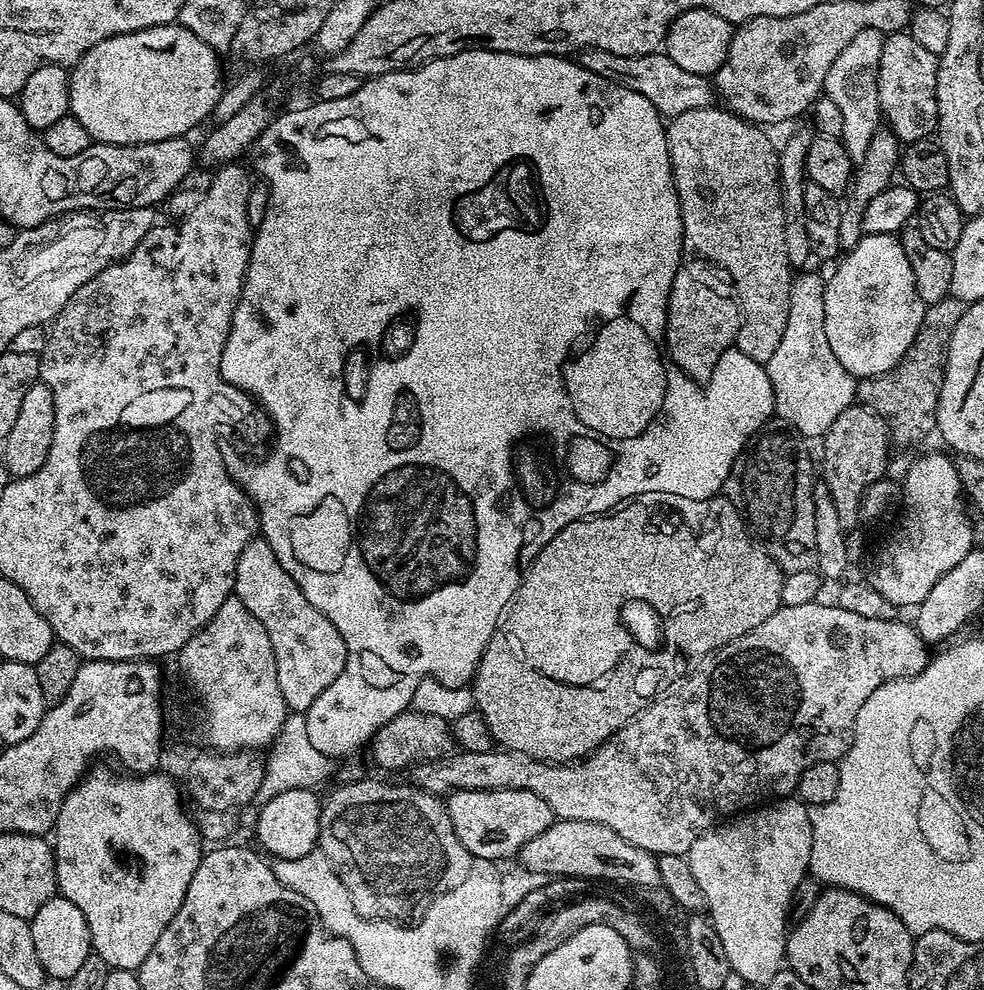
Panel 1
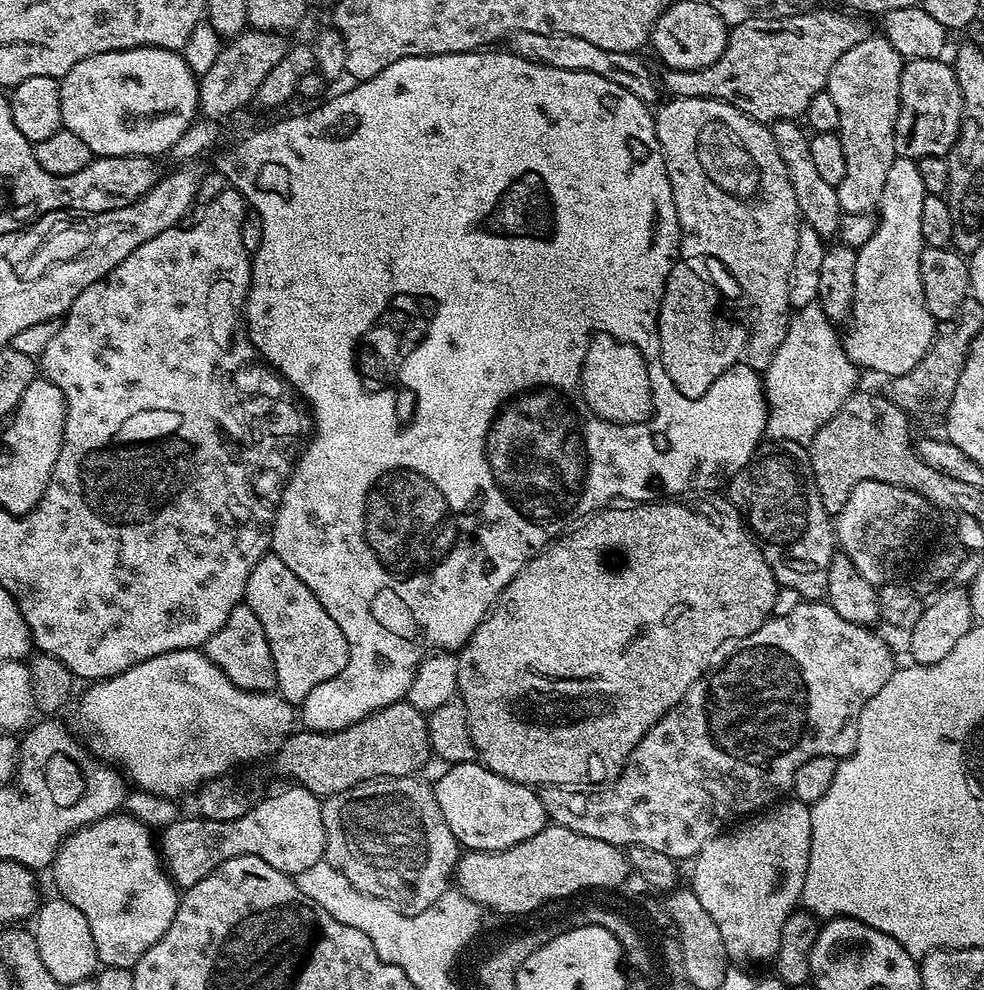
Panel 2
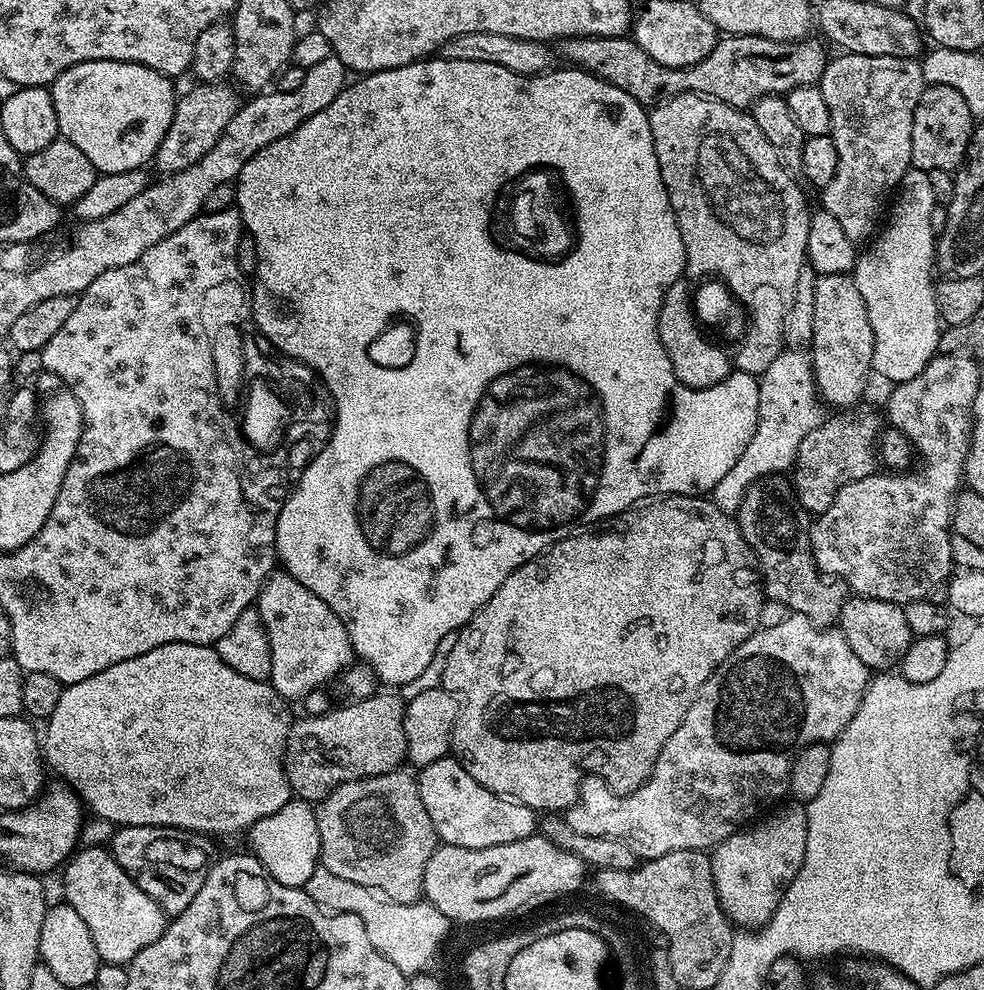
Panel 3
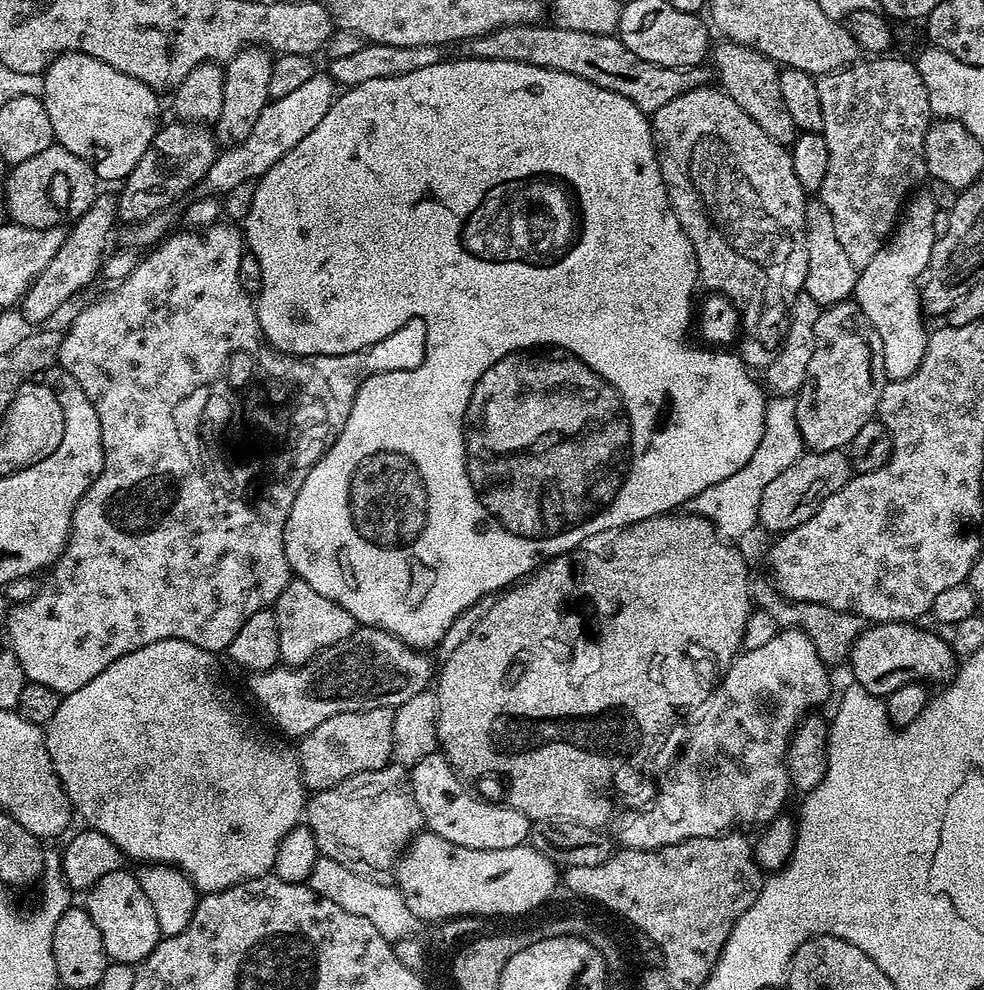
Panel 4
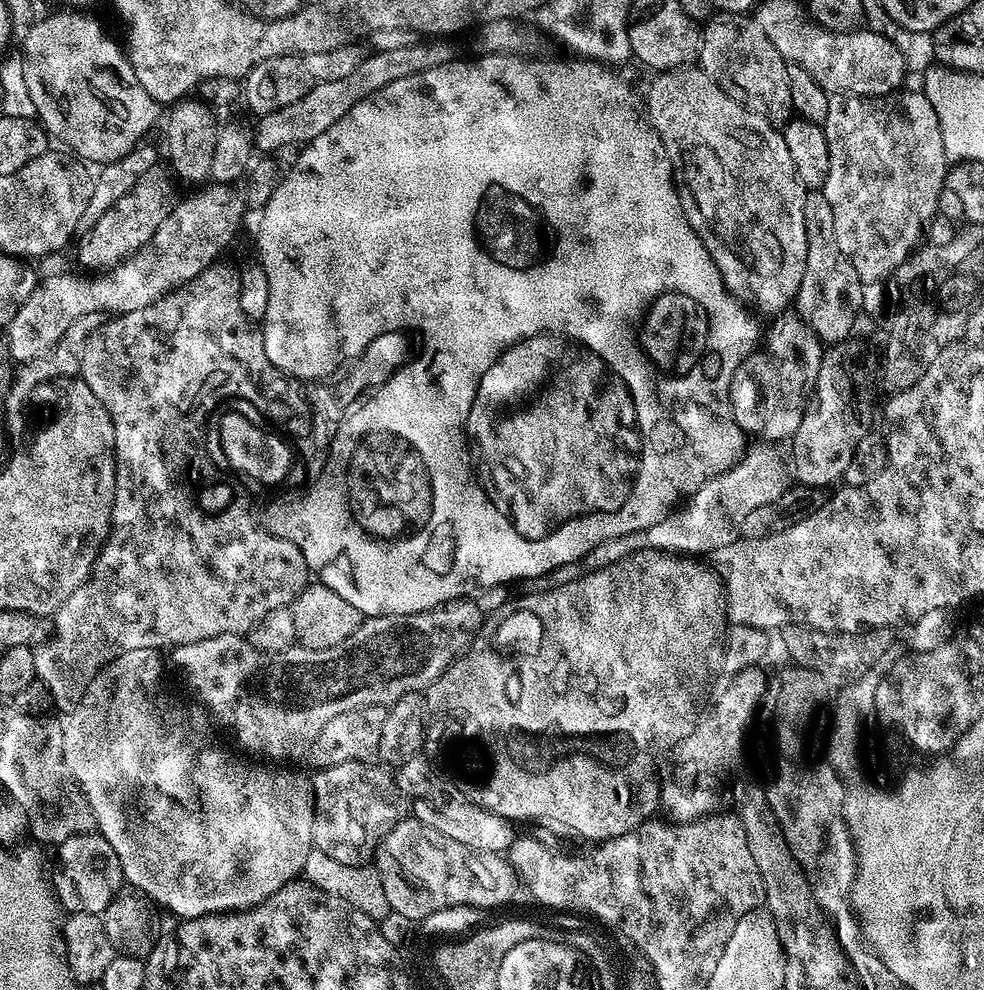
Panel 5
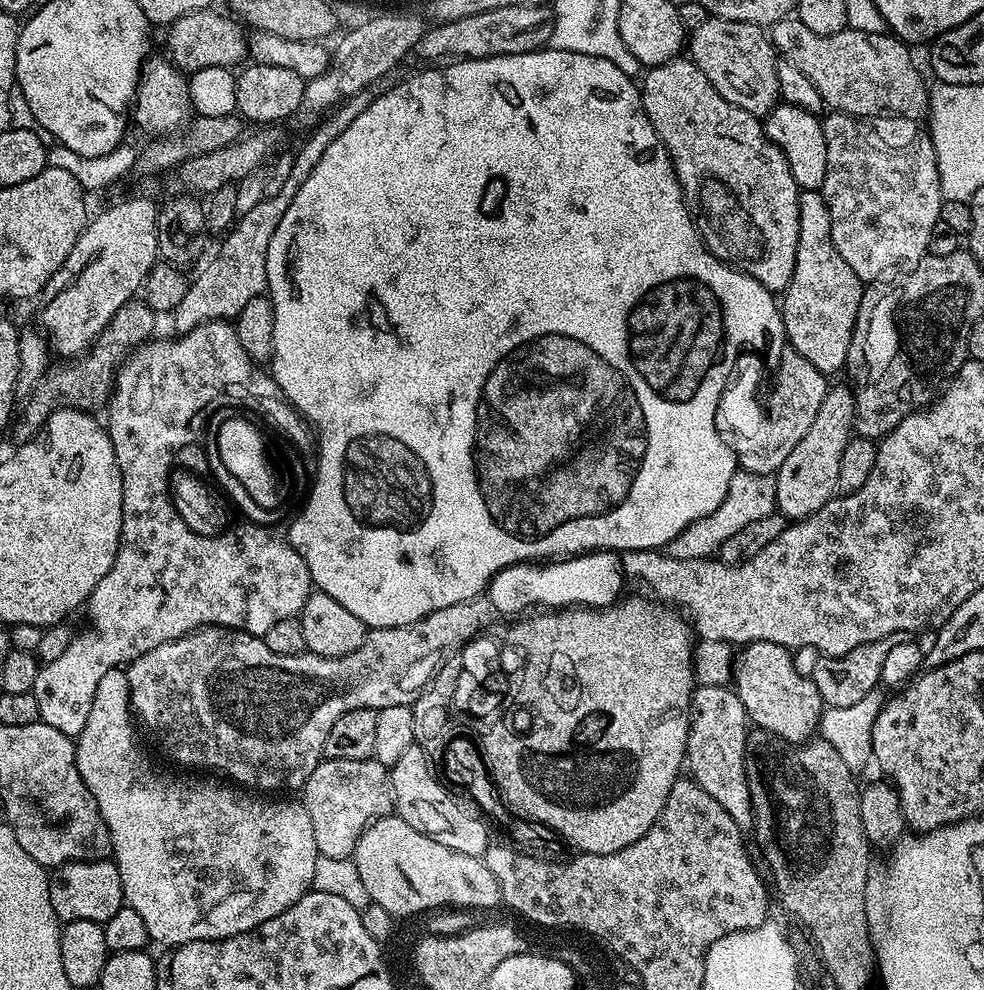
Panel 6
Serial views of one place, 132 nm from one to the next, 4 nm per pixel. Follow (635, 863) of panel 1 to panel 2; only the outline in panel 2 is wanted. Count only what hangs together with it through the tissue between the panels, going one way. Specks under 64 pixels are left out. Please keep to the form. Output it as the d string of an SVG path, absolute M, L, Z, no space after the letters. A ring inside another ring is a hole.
M549 823L534 838L526 838L526 842L518 842L518 846L510 846L501 852L465 851L456 863L454 884L459 891L470 897L475 904L510 904L518 898L518 892L534 892L536 884L544 884L544 897L552 898L552 878L570 878L576 893L589 890L616 890L616 887L630 876L627 855L617 845L602 842L602 838L586 838L586 834L578 834L574 830L566 830L562 826Z

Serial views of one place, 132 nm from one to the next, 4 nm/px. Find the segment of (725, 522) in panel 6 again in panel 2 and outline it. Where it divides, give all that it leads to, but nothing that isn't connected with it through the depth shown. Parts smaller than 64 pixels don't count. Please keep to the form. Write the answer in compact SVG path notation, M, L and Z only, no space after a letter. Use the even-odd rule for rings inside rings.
M819 303L808 304L791 313L786 338L774 354L774 362L762 373L764 397L768 400L768 417L764 431L768 440L789 440L805 446L811 444L814 434L842 410L852 393L857 391L856 372L858 365L844 352L841 333L836 333L837 325L820 309Z

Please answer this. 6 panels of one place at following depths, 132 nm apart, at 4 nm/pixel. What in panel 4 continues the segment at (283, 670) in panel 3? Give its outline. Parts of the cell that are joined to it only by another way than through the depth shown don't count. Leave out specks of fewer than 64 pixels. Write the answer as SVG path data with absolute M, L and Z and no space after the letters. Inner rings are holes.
M299 578L289 580L286 590L278 594L274 611L278 622L280 658L290 668L308 664L322 650L342 642L342 638L349 636L358 627L356 619L346 610L342 610L338 602L330 602L330 598L322 598L318 590L306 586L306 582Z

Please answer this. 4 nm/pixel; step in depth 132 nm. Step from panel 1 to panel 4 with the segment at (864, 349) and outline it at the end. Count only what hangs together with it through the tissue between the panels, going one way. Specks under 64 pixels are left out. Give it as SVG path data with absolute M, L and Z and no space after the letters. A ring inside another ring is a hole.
M920 190L915 193L905 203L899 221L888 241L870 258L870 262L865 268L859 269L856 278L856 291L854 299L857 306L870 318L874 330L878 330L878 338L882 338L882 362L884 363L884 375L888 380L901 380L910 378L918 366L922 366L922 358L928 349L929 329L924 328L926 313L920 306L920 275L926 270L930 262L932 253L932 219L937 211L934 198L926 190Z

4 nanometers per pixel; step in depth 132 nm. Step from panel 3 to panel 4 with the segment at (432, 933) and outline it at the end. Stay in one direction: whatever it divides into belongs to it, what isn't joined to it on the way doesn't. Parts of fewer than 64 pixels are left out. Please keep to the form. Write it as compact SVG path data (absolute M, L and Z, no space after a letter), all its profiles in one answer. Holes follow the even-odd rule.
M317 855L314 870L310 870L306 883L309 888L322 894L322 898L330 898L330 902L342 906L342 910L350 910L350 914L367 918L378 930L378 934L382 934L382 938L395 942L413 935L417 931L418 921L414 914L410 914L410 906L406 906L400 889L391 883L383 884L382 881L380 878L358 874L334 862L334 858Z

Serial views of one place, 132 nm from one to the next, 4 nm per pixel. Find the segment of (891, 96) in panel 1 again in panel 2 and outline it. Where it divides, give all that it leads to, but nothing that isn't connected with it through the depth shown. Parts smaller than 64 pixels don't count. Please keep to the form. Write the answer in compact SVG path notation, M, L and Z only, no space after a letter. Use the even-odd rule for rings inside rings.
M918 58L907 61L900 79L900 105L894 146L897 156L917 161L931 156L947 157L960 133L964 103L955 67L947 59Z

